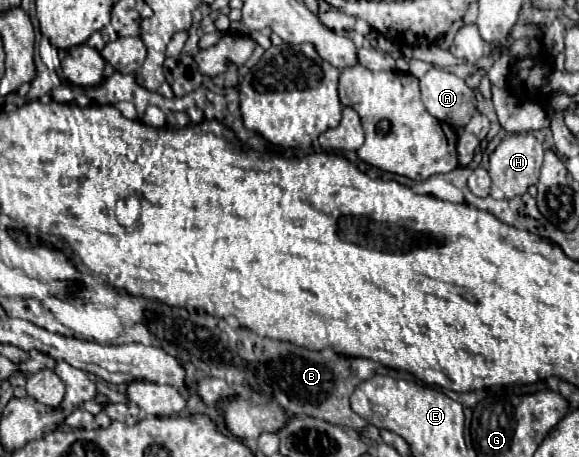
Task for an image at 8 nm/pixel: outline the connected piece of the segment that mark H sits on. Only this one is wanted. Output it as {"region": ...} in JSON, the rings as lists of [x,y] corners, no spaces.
{"region":[[[530,133],[508,135],[490,155],[488,173],[492,177],[492,197],[494,199],[512,199],[516,195],[524,195],[530,185],[538,183],[538,175],[542,169],[544,147]]]}

